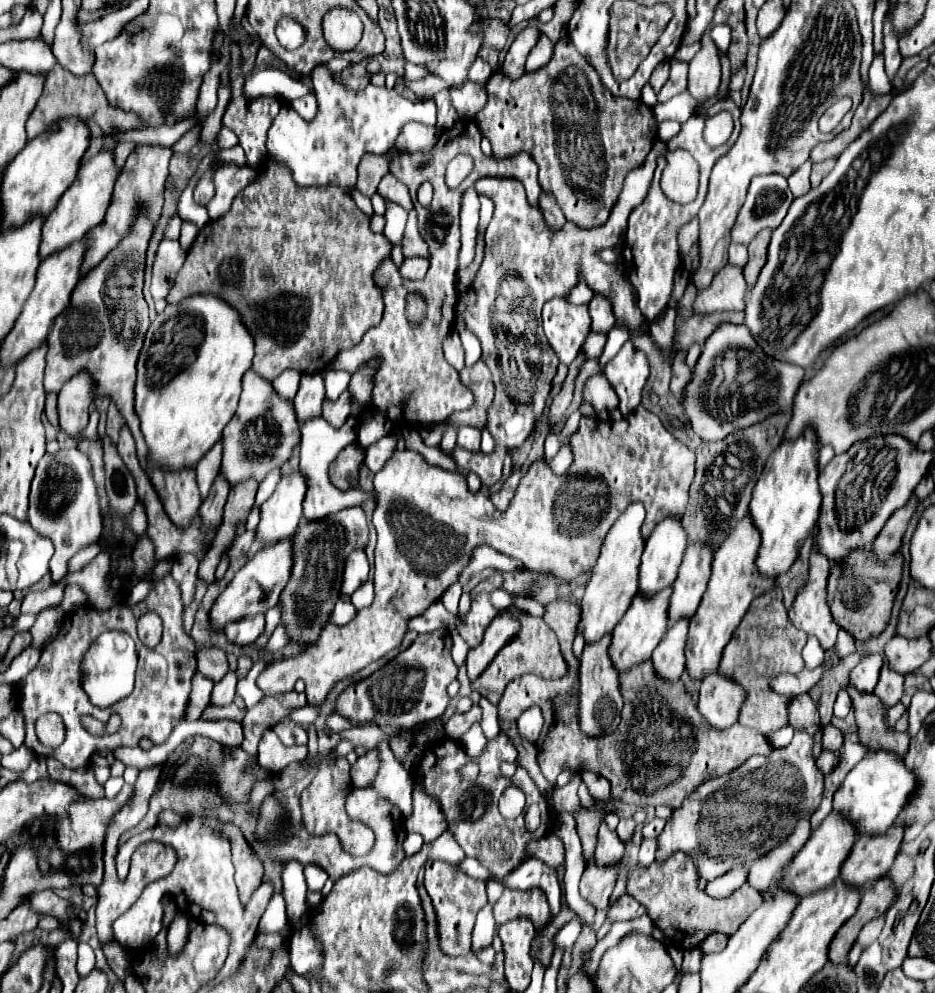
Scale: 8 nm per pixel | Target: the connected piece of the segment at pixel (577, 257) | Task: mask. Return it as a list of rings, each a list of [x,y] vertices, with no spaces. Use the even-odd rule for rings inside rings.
[[[656,140],[644,166],[628,174],[620,200],[616,202],[608,222],[594,230],[580,230],[572,222],[566,222],[558,232],[548,228],[540,208],[526,200],[524,186],[516,178],[480,178],[474,184],[476,192],[488,198],[500,198],[500,192],[506,192],[502,196],[504,200],[494,200],[496,208],[492,222],[486,228],[486,256],[480,272],[472,288],[460,296],[456,306],[458,318],[464,320],[466,328],[480,340],[482,360],[494,378],[496,396],[488,408],[486,428],[490,428],[496,448],[494,452],[484,454],[468,452],[456,445],[450,457],[468,472],[480,476],[484,486],[494,486],[502,478],[504,456],[524,444],[546,408],[558,360],[552,348],[548,348],[548,340],[542,330],[540,312],[544,302],[568,296],[570,290],[580,282],[580,276],[584,276],[594,294],[602,294],[612,302],[616,318],[630,326],[632,336],[642,334],[640,324],[644,316],[636,304],[636,292],[626,270],[604,264],[598,258],[598,252],[604,248],[614,248],[618,240],[622,240],[630,212],[642,204],[648,194],[656,168],[656,156],[662,150],[664,142]]]

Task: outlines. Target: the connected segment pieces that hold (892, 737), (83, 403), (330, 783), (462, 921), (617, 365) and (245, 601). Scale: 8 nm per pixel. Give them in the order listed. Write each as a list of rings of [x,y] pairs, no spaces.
[[[848,692],[856,712],[860,744],[868,750],[892,750],[900,756],[908,752],[910,734],[896,734],[884,724],[884,704],[876,694],[860,696],[860,692]]]
[[[84,372],[64,384],[58,394],[60,426],[68,436],[80,434],[88,424],[88,408],[92,404],[92,382]]]
[[[330,754],[328,760],[322,760],[318,764],[316,778],[312,784],[302,792],[300,804],[302,804],[302,816],[304,816],[304,826],[308,834],[324,834],[324,832],[333,832],[338,836],[346,852],[353,856],[363,856],[372,850],[375,836],[372,836],[372,830],[366,824],[360,821],[350,820],[344,804],[346,796],[352,792],[352,780],[350,780],[350,764],[346,758],[340,758],[336,754]]]
[[[430,858],[426,862],[426,878],[424,886],[432,898],[436,916],[438,916],[438,934],[440,934],[440,946],[450,956],[460,956],[470,952],[470,938],[476,922],[478,910],[486,904],[486,890],[484,882],[470,878],[464,874],[458,866],[452,866],[442,860]]]
[[[626,342],[620,350],[620,354],[614,356],[604,366],[604,376],[610,382],[612,390],[620,396],[620,412],[622,416],[630,416],[638,404],[642,388],[648,380],[648,360],[644,352],[636,350],[630,342]]]
[[[292,538],[280,540],[272,546],[264,546],[260,552],[256,552],[256,556],[246,562],[246,566],[234,576],[234,580],[214,602],[210,612],[210,622],[216,626],[216,630],[222,630],[226,624],[236,622],[248,614],[260,614],[260,612],[264,614],[272,606],[276,606],[280,592],[286,588],[288,578],[292,574],[292,566],[294,566]]]

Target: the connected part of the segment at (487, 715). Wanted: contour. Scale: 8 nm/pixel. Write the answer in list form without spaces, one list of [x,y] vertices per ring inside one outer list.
[[[480,698],[480,708],[482,708],[482,732],[484,736],[490,740],[496,736],[496,732],[500,732],[498,728],[498,712],[496,712],[496,706],[490,704],[488,700]]]

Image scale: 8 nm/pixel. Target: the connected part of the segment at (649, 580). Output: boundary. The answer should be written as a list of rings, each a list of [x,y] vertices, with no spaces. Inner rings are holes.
[[[678,516],[664,518],[646,540],[640,564],[640,590],[648,596],[674,584],[688,536]]]

